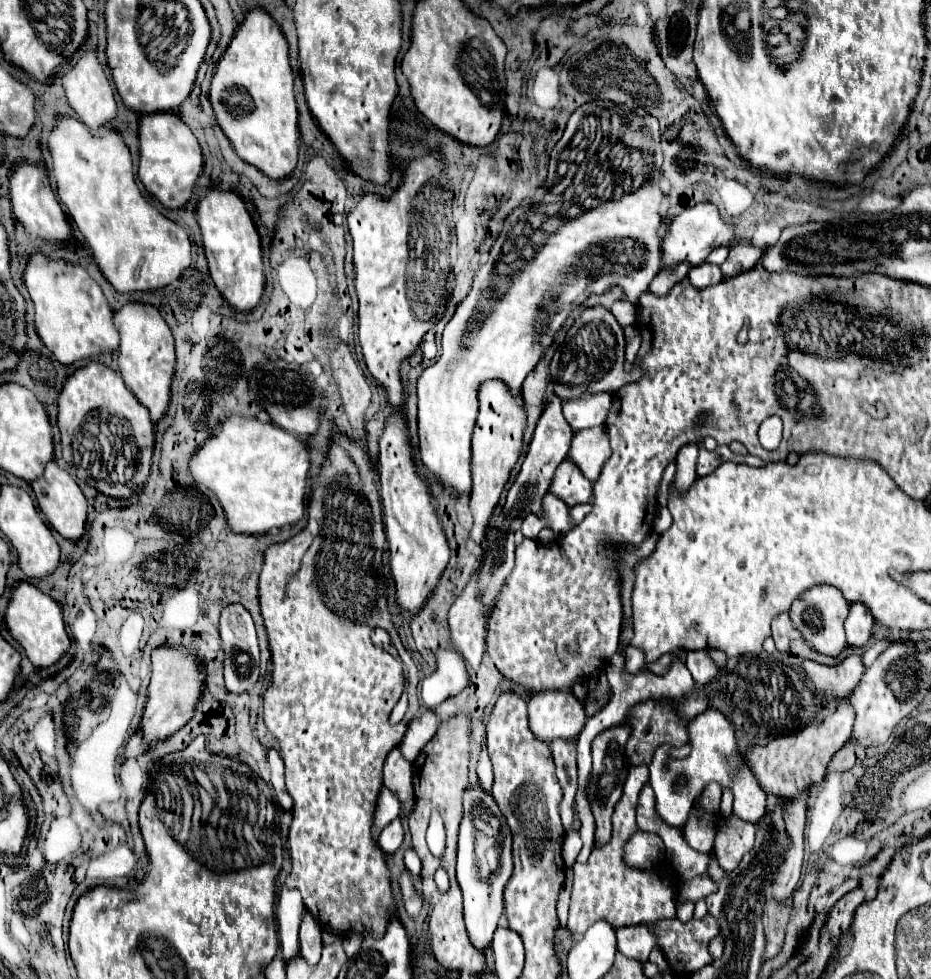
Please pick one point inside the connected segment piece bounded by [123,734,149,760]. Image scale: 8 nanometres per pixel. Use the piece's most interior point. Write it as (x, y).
(134, 748)

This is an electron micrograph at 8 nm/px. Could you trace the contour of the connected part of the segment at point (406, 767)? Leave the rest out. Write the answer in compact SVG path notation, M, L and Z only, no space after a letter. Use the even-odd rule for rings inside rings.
M397 748L387 754L383 766L383 785L397 794L401 802L401 812L406 814L412 812L412 766L413 763L405 760Z

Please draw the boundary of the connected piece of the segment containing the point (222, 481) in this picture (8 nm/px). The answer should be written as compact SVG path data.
M229 416L221 422L219 434L213 434L189 462L189 474L207 486L219 500L227 524L235 534L265 534L273 528L295 524L305 514L305 492L307 492L307 470L309 470L309 450L293 434L273 426L263 424L255 418L247 420L241 416Z

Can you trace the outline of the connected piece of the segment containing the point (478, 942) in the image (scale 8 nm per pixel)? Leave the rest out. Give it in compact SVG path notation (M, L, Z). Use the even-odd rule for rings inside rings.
M481 784L477 786L469 786L463 794L463 820L461 820L461 830L459 830L459 850L457 850L457 882L463 890L463 904L465 904L465 926L467 926L467 932L469 932L469 938L473 942L473 946L477 948L487 948L491 938L493 938L493 932L497 928L497 922L503 914L503 888L509 880L513 872L513 856L512 856L512 843L513 835L505 818L503 818L503 812L499 810L495 798L483 790ZM475 804L485 804L499 820L501 820L501 832L503 832L503 842L501 842L501 850L499 850L499 858L497 858L497 868L487 876L483 878L481 876L481 868L477 866L477 852L475 852L475 828L473 828L473 808Z

